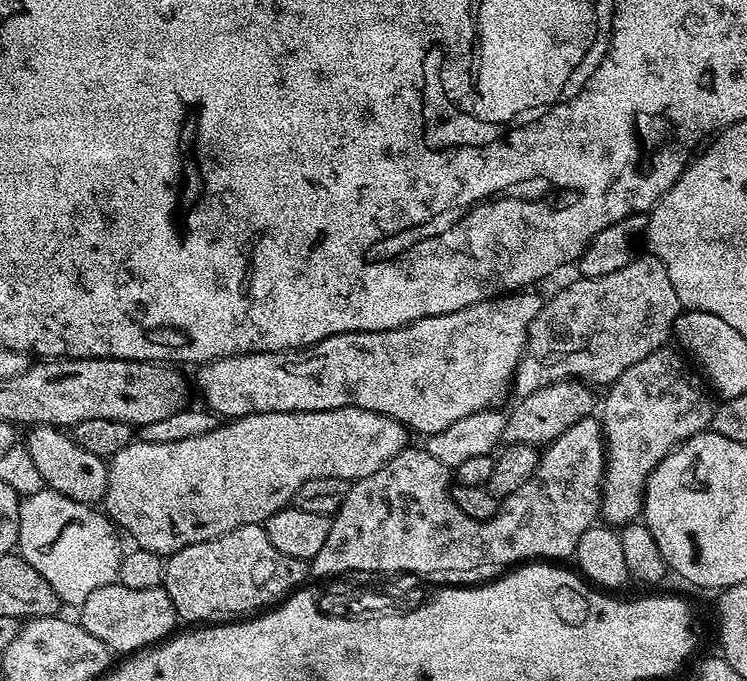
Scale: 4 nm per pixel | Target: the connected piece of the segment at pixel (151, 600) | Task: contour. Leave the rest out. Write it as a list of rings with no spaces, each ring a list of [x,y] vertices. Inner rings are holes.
[[[119,582],[100,586],[86,598],[79,612],[78,618],[85,630],[105,642],[116,654],[131,654],[161,643],[178,624],[174,604],[162,586],[145,590],[132,590]]]

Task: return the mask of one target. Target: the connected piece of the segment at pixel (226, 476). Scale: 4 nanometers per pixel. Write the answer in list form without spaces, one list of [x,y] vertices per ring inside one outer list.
[[[335,408],[321,412],[255,412],[249,416],[238,416],[221,423],[210,434],[202,434],[198,438],[182,438],[182,442],[158,442],[151,444],[145,440],[127,444],[118,454],[114,454],[107,461],[108,489],[102,501],[103,511],[109,520],[116,525],[121,533],[129,532],[132,535],[132,544],[138,548],[145,548],[157,552],[162,558],[167,558],[173,552],[182,550],[194,542],[206,542],[234,530],[238,526],[247,524],[263,524],[269,520],[280,508],[287,508],[293,503],[298,486],[302,482],[310,482],[310,478],[342,478],[355,482],[374,474],[374,470],[382,470],[390,458],[394,458],[401,450],[409,447],[409,429],[399,424],[394,418],[386,414],[378,414],[361,408]]]

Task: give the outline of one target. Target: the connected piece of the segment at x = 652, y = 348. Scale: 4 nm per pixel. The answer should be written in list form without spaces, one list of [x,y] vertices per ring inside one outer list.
[[[638,254],[630,266],[605,274],[603,278],[576,278],[573,284],[543,301],[538,318],[528,331],[528,341],[516,367],[514,392],[517,397],[529,396],[551,384],[578,380],[589,386],[610,386],[646,354],[654,354],[673,339],[676,320],[682,309],[666,266],[651,254]]]

